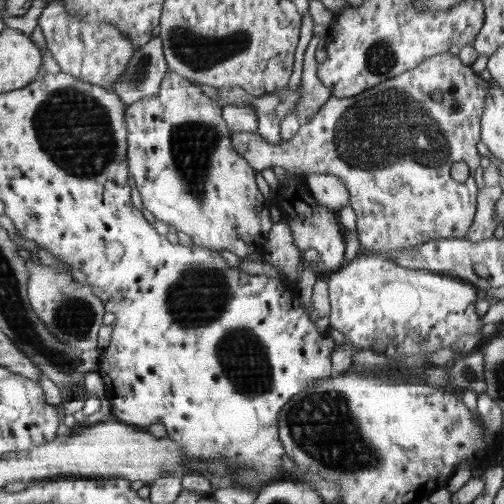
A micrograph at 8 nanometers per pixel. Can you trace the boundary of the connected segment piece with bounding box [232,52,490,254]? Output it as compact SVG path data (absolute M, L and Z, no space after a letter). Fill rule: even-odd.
M449 52L441 53L426 58L425 61L420 62L415 68L411 68L411 70L407 70L403 74L398 74L396 77L390 78L385 82L381 82L375 88L371 87L357 96L349 98L332 96L309 122L305 122L305 124L300 126L300 132L292 140L273 144L267 142L258 131L245 131L232 133L232 143L236 147L236 151L243 158L246 158L249 165L258 172L262 172L266 168L283 167L288 172L301 170L301 172L309 176L313 174L333 175L343 180L343 184L347 184L347 188L351 192L351 203L349 204L357 213L358 236L360 244L366 252L371 252L372 254L377 252L396 252L396 250L423 245L423 243L433 239L465 239L465 234L455 234L455 232L469 230L469 225L471 225L474 214L476 214L477 186L473 182L473 174L475 173L475 167L479 164L479 154L475 150L475 144L479 142L479 116L482 116L482 112L484 112L486 94L488 94L489 87L489 82L481 80L479 76L475 76L469 66L463 66L457 60L457 55L452 55ZM453 162L464 162L469 167L469 176L465 184L455 184L449 178L449 168L451 168Z

